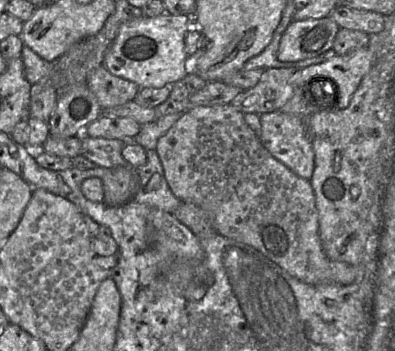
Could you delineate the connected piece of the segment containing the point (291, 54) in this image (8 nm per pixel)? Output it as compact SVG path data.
M331 17L293 20L281 38L278 60L297 62L332 49L339 28Z

